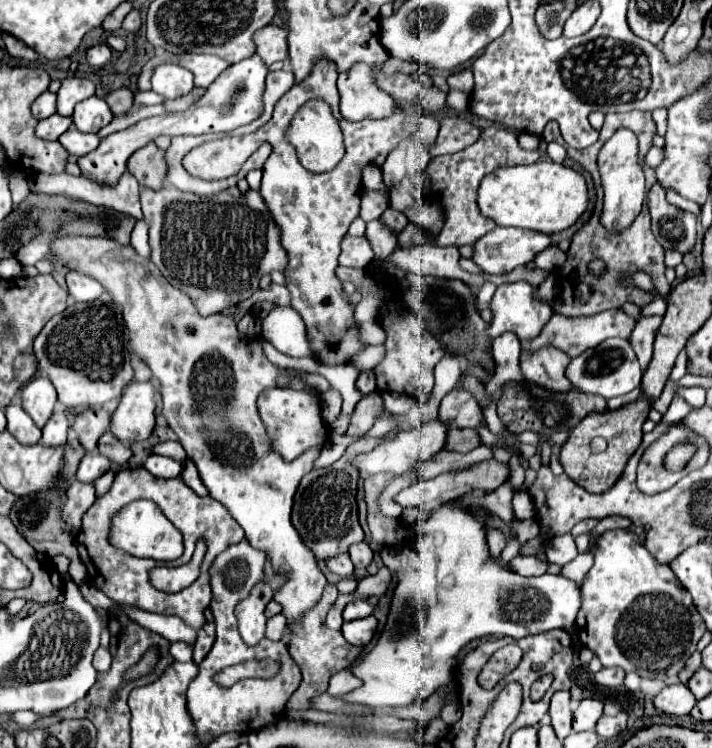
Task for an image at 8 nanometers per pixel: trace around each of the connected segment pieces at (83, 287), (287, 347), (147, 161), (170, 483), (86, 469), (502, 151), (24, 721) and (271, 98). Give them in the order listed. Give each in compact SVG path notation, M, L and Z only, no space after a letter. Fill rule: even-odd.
M68 271L66 285L68 285L68 293L76 301L94 301L104 293L102 285L98 281L94 281L94 277L78 273L78 271Z
M276 307L262 319L262 337L288 357L314 357L304 321L292 307Z
M148 143L128 159L128 171L136 177L136 181L142 187L150 189L164 187L164 175L166 175L164 151L158 149L154 143Z
M144 467L128 468L118 471L115 475L110 490L104 495L100 495L94 505L84 513L82 517L82 531L76 535L76 547L80 553L82 563L86 565L86 581L90 585L94 585L96 589L100 589L102 593L106 593L112 601L116 603L126 603L126 605L134 605L140 607L144 611L152 611L152 613L160 613L160 615L178 615L182 617L182 621L192 627L194 631L200 631L206 623L204 619L204 609L210 605L212 601L212 589L210 589L210 575L208 569L212 565L212 561L218 557L218 553L226 551L230 545L244 541L244 533L242 527L234 521L234 517L230 517L228 509L208 497L198 497L190 487L186 487L182 483L180 477L176 479L161 479L154 477ZM136 499L150 499L154 501L162 513L166 515L166 519L178 527L178 531L184 535L184 555L176 561L154 561L154 559L138 559L132 557L124 551L114 549L108 543L108 527L110 527L110 517L122 509L124 505L128 505L130 501ZM204 539L208 545L206 557L202 561L200 567L200 577L186 589L178 591L178 593L162 593L158 589L154 589L150 585L148 573L154 567L178 567L190 561L196 543Z
M88 453L82 457L80 465L78 465L78 481L90 483L96 481L98 477L102 477L108 469L110 469L110 461L106 461L106 457L102 457L100 453Z
M498 127L484 129L480 139L474 145L454 153L454 155L442 155L442 157L432 159L428 165L428 175L432 179L432 191L440 199L440 203L444 205L444 213L446 213L444 227L442 227L440 235L436 237L436 245L438 247L474 245L474 241L478 241L478 237L492 231L496 227L494 221L490 221L488 217L482 217L478 203L476 203L480 181L488 173L494 173L496 169L514 167L514 165L532 165L538 159L540 159L538 149L534 149L534 151L522 149L518 145L514 131L498 129Z
M19 711L12 717L13 721L22 729L30 728L36 719L36 713L32 711Z
M274 71L274 73L268 73L266 77L266 89L264 89L264 97L262 97L262 103L264 103L264 113L254 119L252 123L244 125L244 127L238 127L236 129L236 135L246 135L246 133L254 133L258 131L262 125L266 125L272 117L272 107L274 103L286 93L290 91L294 85L294 75L292 71Z

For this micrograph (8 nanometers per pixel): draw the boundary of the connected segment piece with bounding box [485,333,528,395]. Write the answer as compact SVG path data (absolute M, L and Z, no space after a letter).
M502 333L496 337L492 343L492 356L496 369L492 379L485 385L488 395L498 395L504 383L518 381L526 385L526 377L522 377L522 367L520 367L520 354L522 345L516 333Z

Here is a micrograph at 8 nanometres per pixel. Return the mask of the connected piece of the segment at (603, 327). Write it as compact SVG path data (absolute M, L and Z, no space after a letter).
M608 309L606 313L596 313L594 317L562 317L560 313L554 313L552 319L546 323L546 327L540 331L540 335L524 343L524 351L536 353L538 349L552 345L566 351L570 357L578 357L578 353L584 353L586 349L600 345L604 339L610 339L610 337L628 339L634 325L636 325L636 319L628 317L622 309Z

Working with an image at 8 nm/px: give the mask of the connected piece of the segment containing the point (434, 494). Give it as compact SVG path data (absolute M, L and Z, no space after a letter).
M490 459L490 461L484 461L476 467L470 467L470 469L462 469L462 471L452 471L452 473L442 473L438 475L436 479L432 481L420 481L418 485L412 485L404 491L400 491L396 495L396 503L402 505L404 509L408 507L418 507L418 509L424 509L424 511L434 511L438 505L454 499L454 497L462 497L474 489L480 489L480 491L494 491L498 485L502 485L508 477L508 465L504 463L498 463L496 459Z

